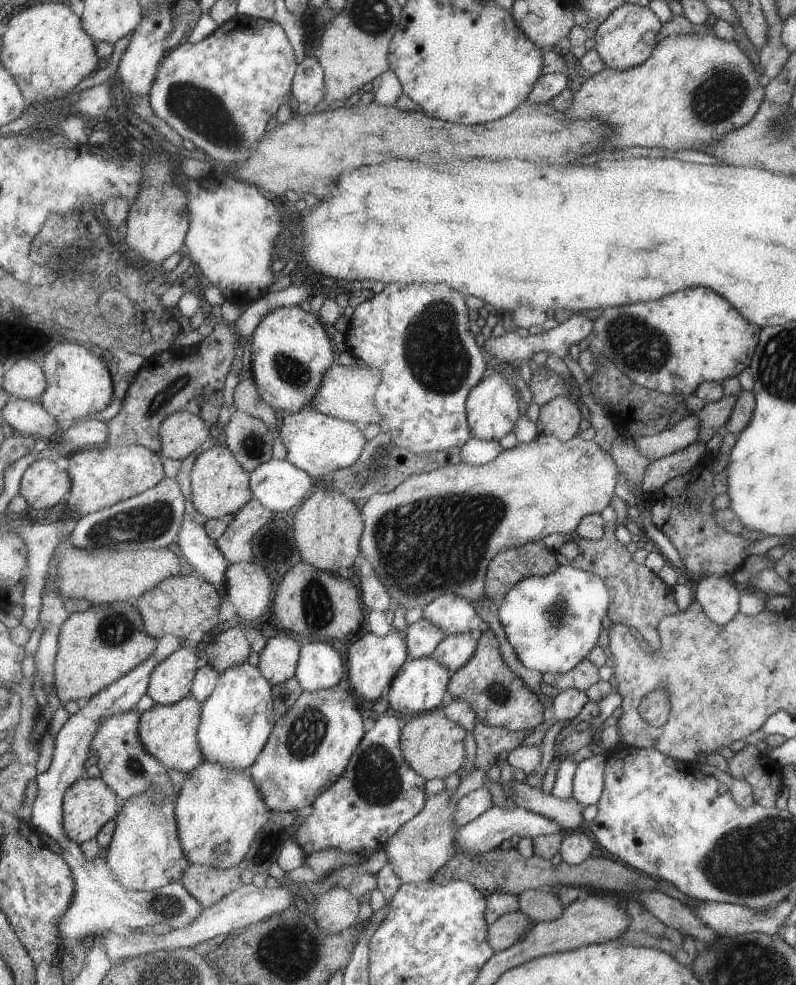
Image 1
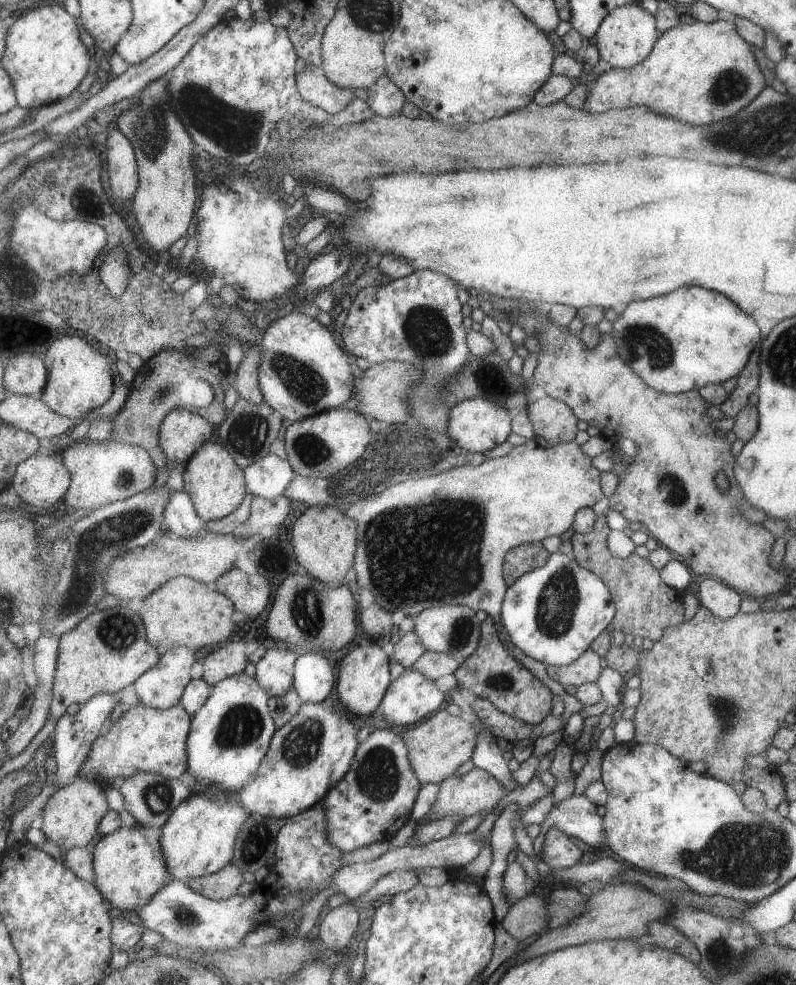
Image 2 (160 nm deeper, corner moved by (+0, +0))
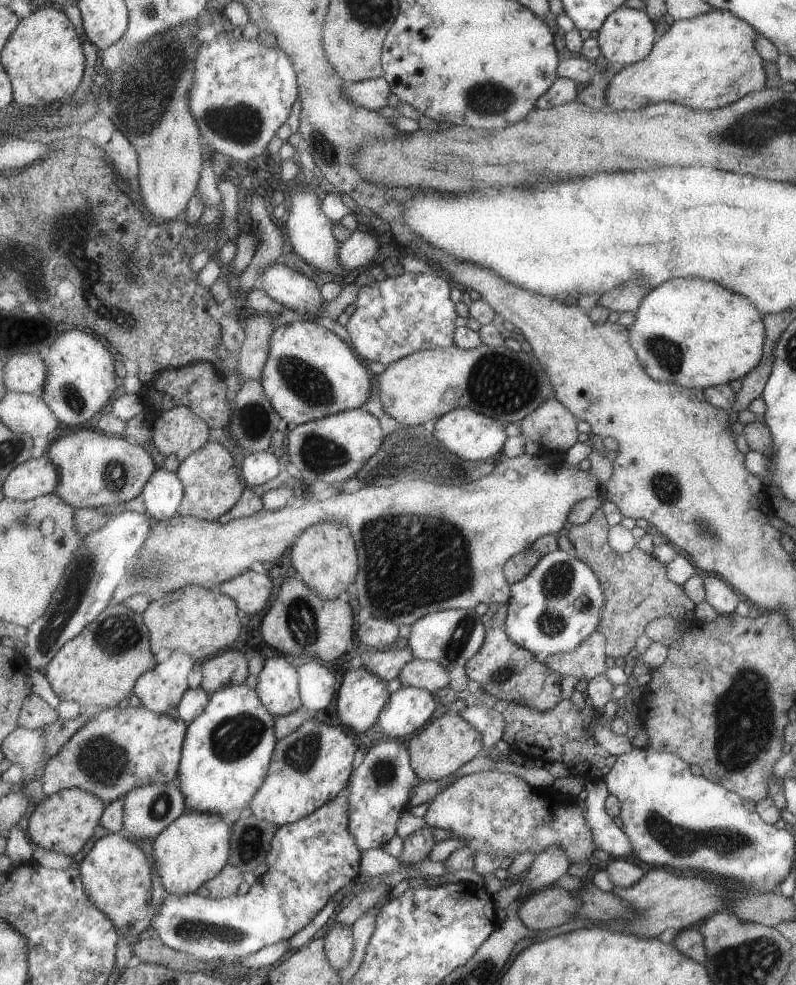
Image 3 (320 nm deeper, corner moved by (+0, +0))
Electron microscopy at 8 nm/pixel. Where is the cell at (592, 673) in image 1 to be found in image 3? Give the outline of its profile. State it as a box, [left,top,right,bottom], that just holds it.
[544,631,607,682]

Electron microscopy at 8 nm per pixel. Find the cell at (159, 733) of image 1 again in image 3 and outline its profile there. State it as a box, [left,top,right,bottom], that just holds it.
[41,706,188,806]

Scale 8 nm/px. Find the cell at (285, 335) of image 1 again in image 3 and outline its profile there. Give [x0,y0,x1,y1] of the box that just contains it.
[261,320,376,426]

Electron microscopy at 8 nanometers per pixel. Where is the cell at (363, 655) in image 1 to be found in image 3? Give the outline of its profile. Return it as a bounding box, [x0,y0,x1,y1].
[336,664,390,734]

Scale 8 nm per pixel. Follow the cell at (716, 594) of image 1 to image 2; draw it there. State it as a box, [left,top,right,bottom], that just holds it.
[696,577,743,620]

